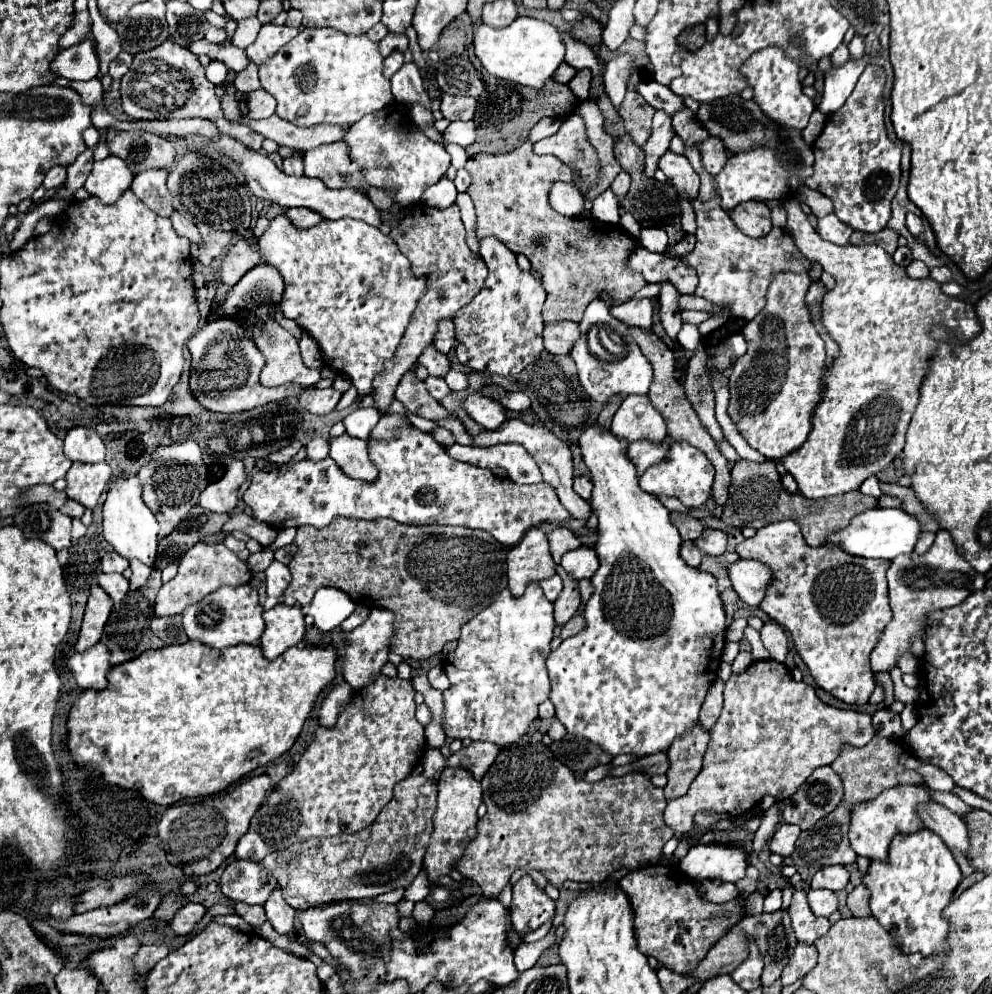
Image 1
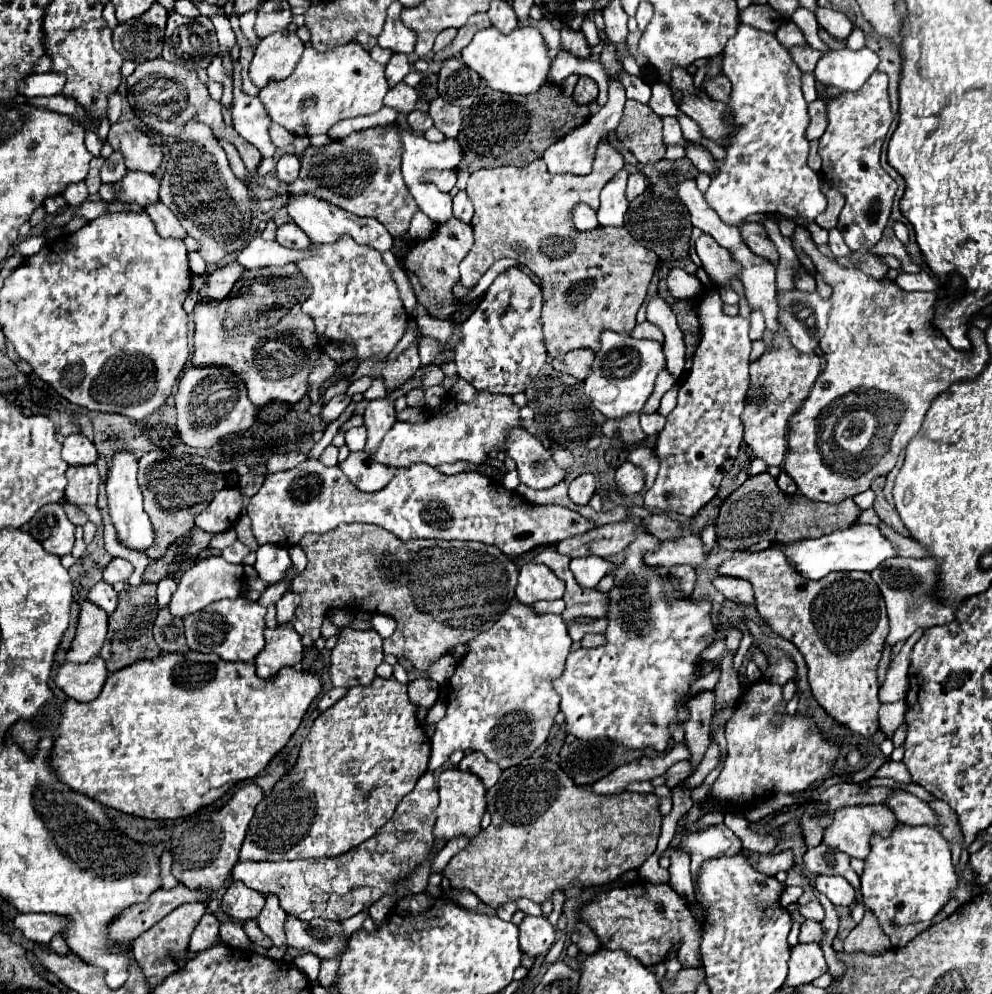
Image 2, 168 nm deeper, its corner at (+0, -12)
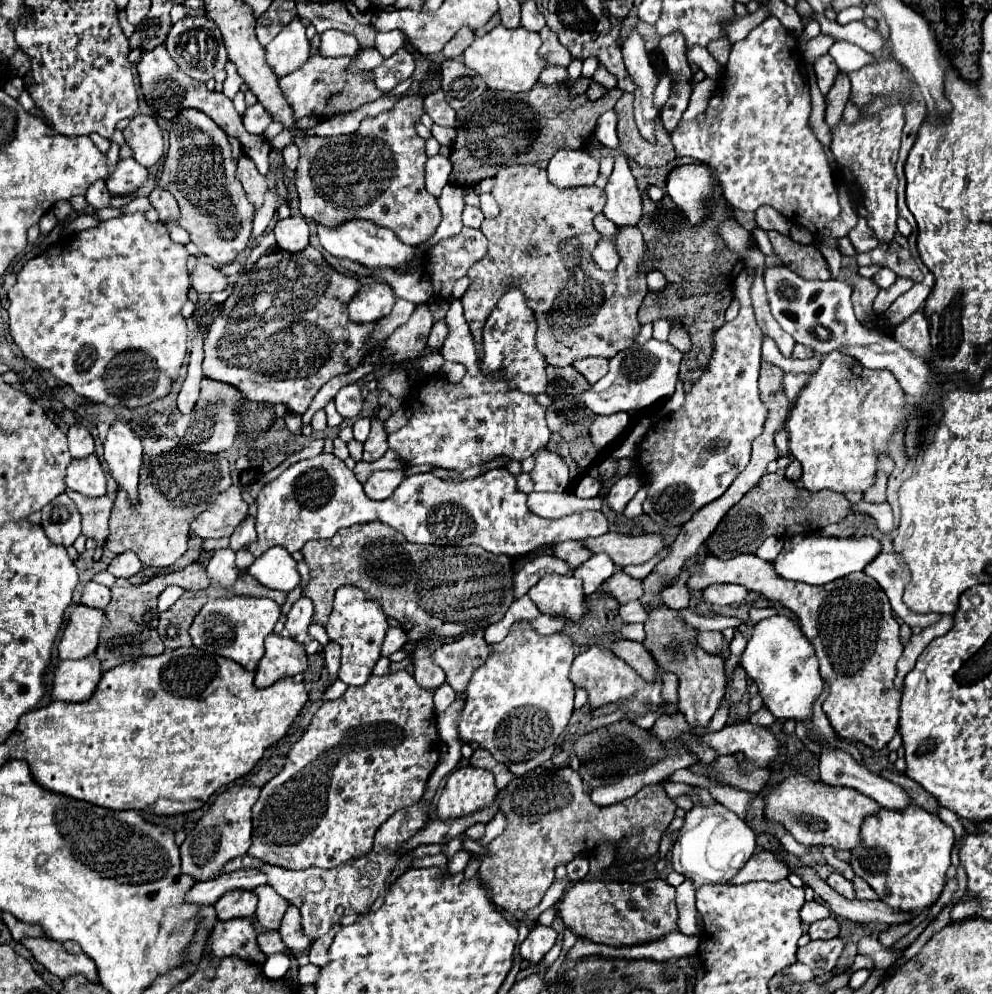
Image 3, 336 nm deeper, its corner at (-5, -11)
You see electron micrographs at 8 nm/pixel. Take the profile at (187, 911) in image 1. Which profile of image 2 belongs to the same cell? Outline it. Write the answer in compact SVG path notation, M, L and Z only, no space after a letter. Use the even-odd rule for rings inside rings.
M204 914L190 938L190 952L202 952L220 942L220 922L214 914Z

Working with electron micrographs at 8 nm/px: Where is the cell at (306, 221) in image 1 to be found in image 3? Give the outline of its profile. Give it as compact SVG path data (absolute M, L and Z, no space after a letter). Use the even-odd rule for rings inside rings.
M287 217L283 221L277 221L273 227L277 245L283 251L297 253L303 251L309 245L309 227L303 217Z

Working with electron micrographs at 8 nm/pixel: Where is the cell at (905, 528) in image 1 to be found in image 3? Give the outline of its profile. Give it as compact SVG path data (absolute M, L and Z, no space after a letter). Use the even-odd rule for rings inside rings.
M795 535L785 539L785 545L775 559L775 571L783 579L801 581L809 585L825 585L855 571L863 571L881 553L879 539L865 537L823 537L823 535Z

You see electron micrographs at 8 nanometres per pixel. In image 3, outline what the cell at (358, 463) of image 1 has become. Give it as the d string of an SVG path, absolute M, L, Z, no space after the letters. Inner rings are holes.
M403 469L373 471L369 475L369 479L365 481L363 489L371 499L387 499L403 479L405 479L405 471Z

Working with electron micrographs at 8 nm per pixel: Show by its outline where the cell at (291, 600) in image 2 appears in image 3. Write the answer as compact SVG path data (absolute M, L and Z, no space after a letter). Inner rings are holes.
M301 597L299 601L293 603L291 611L287 613L285 629L291 633L291 637L297 637L301 631L307 631L313 615L313 603L307 597Z

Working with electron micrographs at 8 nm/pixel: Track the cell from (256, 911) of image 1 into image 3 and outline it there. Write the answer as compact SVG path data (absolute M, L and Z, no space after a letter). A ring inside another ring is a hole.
M265 931L265 933L259 933L259 935L257 935L257 943L259 943L259 949L261 949L267 957L285 949L285 943L281 941L279 931Z

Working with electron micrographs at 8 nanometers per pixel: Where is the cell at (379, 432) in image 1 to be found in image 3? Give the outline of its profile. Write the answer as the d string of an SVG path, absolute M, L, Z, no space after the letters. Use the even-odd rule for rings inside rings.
M459 301L451 303L447 327L449 337L441 347L443 359L463 363L467 375L461 383L449 383L443 377L429 377L425 383L413 386L404 403L410 409L415 403L413 415L403 429L389 435L389 449L393 449L407 467L433 465L465 471L473 465L487 463L497 455L523 461L539 447L545 447L551 435L545 423L545 407L537 405L533 395L509 389L507 383L499 383L499 379L485 379L479 371L475 339Z

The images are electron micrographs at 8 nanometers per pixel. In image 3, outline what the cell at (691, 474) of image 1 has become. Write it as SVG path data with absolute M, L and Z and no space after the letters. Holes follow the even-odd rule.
M741 271L735 279L735 297L741 303L739 315L715 331L713 355L703 375L685 395L683 407L657 421L639 443L647 445L639 453L639 461L651 483L643 511L657 523L683 525L703 505L719 499L747 467L751 443L763 431L767 411L757 389L763 333L751 311L749 289L751 277Z

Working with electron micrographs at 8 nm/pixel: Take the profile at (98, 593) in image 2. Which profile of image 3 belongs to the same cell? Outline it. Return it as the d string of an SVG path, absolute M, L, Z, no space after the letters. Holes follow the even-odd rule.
M89 581L83 589L83 605L95 607L95 609L105 609L111 603L111 589L105 585L99 585L95 581Z

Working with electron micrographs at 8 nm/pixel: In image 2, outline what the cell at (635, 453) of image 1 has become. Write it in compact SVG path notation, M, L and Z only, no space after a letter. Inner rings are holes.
M624 462L618 470L616 470L616 490L624 496L630 494L638 494L644 488L644 476L642 470L638 470L634 464Z

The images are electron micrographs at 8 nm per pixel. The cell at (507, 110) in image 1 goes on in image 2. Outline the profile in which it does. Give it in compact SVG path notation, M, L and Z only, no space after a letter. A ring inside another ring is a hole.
M546 82L534 96L512 96L486 88L470 108L462 110L462 128L456 140L464 154L458 170L472 174L482 168L498 168L506 164L520 168L528 166L542 158L542 152L558 138L566 136L566 132L582 126L588 116L588 104L576 104L574 98L570 100L570 96L564 96L554 82Z

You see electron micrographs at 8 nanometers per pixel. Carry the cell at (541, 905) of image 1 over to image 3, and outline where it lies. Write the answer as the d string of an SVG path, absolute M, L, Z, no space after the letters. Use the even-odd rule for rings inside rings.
M537 923L537 925L529 931L527 939L521 943L519 955L521 955L523 959L531 961L531 963L539 963L539 961L545 957L545 953L555 945L555 941L557 941L555 929Z

